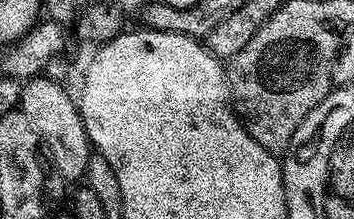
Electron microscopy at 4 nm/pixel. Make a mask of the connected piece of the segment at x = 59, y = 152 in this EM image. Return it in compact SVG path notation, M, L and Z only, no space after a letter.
M45 74L34 76L22 84L20 110L28 122L32 122L32 130L36 130L42 140L42 147L53 171L55 168L66 180L81 181L86 174L88 158L92 155L92 145L86 137L75 97L66 93L66 87L65 83L50 80Z

